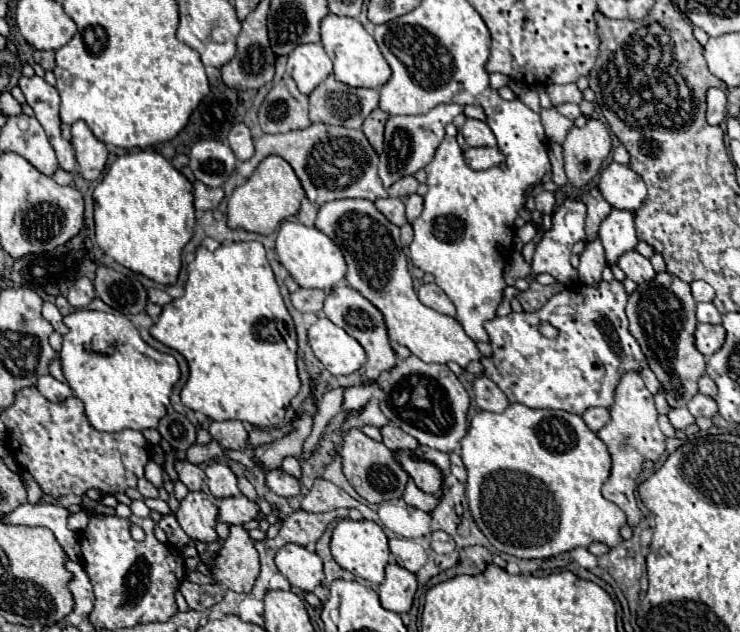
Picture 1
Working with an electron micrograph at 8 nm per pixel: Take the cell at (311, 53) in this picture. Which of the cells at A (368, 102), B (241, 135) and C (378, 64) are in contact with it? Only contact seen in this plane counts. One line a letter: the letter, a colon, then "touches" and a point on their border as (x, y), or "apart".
A: touches (319, 83)
B: apart
C: touches (328, 56)

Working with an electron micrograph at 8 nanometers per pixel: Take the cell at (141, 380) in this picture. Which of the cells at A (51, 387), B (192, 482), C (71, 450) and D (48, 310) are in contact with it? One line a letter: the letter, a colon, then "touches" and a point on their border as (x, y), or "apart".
A: touches (69, 385)
B: apart
C: touches (95, 427)
D: touches (64, 325)

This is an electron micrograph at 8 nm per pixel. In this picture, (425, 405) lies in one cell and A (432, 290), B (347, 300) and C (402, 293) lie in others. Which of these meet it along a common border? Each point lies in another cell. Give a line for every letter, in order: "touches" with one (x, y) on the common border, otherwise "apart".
A: apart
B: touches (386, 370)
C: touches (427, 361)

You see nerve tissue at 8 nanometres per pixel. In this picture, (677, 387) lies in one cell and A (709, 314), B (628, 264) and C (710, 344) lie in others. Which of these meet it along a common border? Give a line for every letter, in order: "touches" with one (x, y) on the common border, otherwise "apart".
A: touches (695, 313)
B: touches (649, 280)
C: touches (695, 345)

